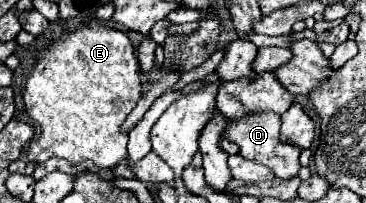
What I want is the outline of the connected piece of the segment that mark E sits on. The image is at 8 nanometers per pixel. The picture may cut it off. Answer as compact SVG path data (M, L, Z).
M83 25L71 33L65 33L47 43L43 53L37 57L33 69L25 79L23 105L27 115L37 125L37 133L29 143L27 159L31 163L43 163L51 157L63 157L77 165L91 161L101 169L127 159L127 133L121 133L121 123L127 119L131 109L137 105L143 93L139 61L129 37L123 31L109 29L105 25Z

